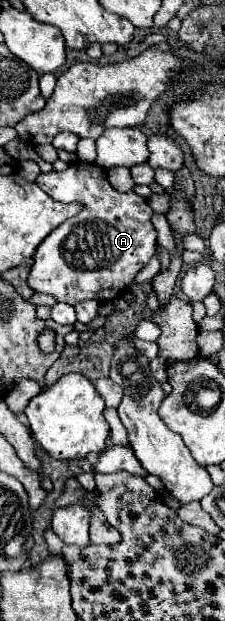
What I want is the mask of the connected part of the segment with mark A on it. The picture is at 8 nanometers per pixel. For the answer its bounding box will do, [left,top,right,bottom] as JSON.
[27,163,157,305]

